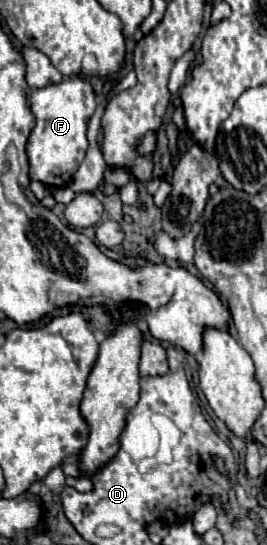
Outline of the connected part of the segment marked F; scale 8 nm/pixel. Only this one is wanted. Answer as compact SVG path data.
M70 77L56 85L34 89L28 101L36 117L36 127L32 129L26 145L30 161L30 179L52 187L66 187L70 185L74 173L86 157L88 121L96 111L94 89L86 79Z

